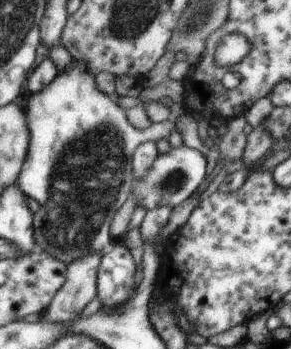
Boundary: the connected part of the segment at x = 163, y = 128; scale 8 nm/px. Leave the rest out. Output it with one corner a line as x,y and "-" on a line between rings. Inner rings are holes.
75,57
70,67
59,71
45,89
31,94
24,110
30,141
17,183
27,196
41,205
39,211
34,213
37,250
55,255
55,259
61,259
66,266
91,253
106,254
112,247
110,224
116,221
115,216
126,199
131,197
134,187
131,168
133,151
145,141
158,143
168,140
171,133
177,131
175,120
170,118
139,131
128,119
126,109
119,104
119,96
101,92
87,63
77,61

